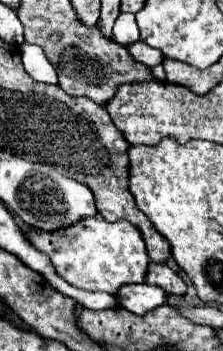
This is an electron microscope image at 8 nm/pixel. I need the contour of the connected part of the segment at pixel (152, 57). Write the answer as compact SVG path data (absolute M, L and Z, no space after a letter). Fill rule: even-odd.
M136 41L136 43L128 45L128 51L136 61L140 61L146 67L154 67L154 65L164 61L164 55L160 51L156 51L156 49L152 49L150 45L146 45L144 41Z

